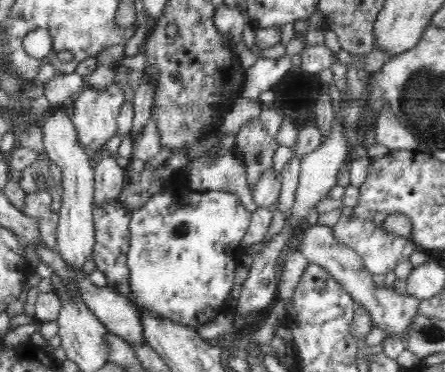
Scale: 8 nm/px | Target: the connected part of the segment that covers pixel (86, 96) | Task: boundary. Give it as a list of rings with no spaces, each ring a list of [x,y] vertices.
[[[115,82],[104,90],[88,86],[87,89],[80,91],[72,100],[69,106],[73,116],[72,121],[78,133],[78,142],[83,147],[89,147],[89,149],[93,150],[103,148],[105,143],[117,134],[117,117],[121,113],[123,103],[125,103],[123,93],[121,86]]]

